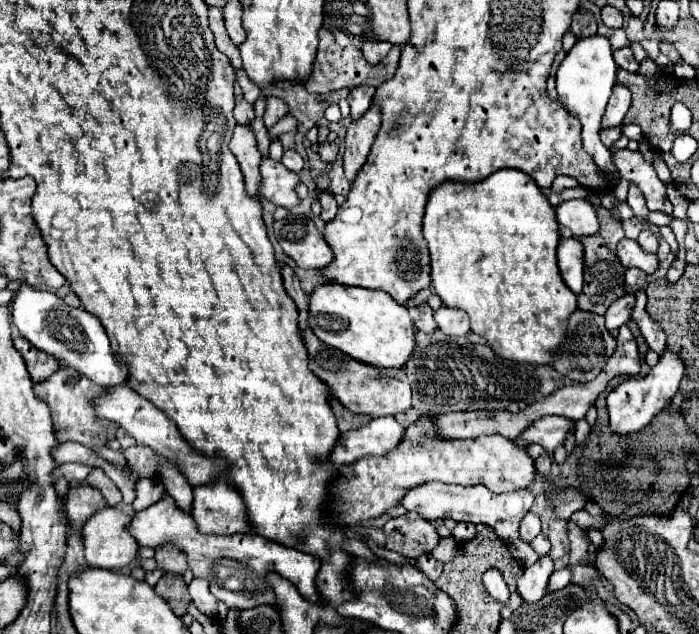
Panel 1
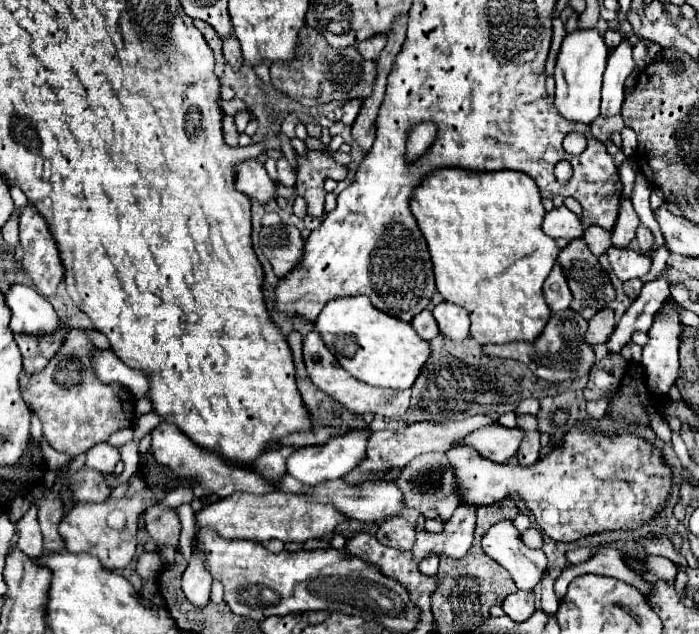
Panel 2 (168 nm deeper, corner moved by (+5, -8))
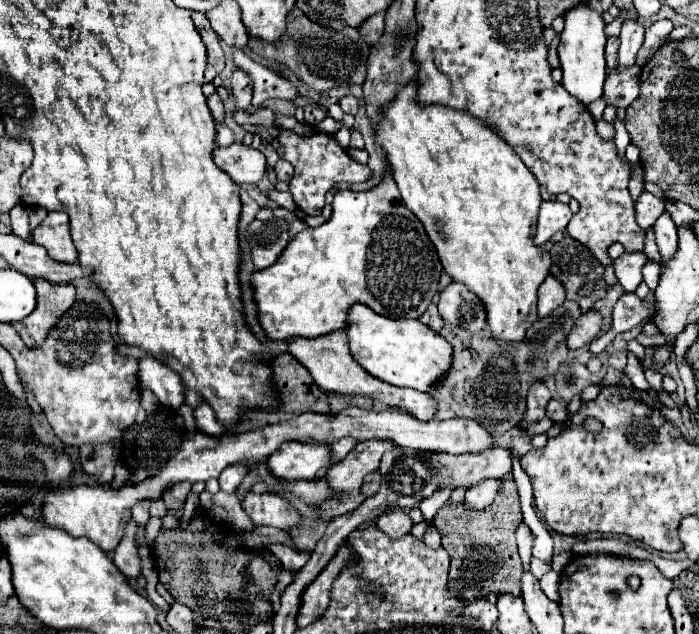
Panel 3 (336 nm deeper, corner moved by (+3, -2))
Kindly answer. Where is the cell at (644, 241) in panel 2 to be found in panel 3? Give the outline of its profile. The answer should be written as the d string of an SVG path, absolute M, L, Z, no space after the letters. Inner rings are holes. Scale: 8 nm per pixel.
M643 190L635 202L635 208L637 208L637 224L643 230L649 230L653 222L665 212L665 198L659 198Z

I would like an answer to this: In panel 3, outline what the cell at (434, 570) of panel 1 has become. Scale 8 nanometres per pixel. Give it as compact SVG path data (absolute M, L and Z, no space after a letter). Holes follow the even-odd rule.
M427 522L427 530L425 530L425 534L423 534L423 542L425 542L429 548L439 548L439 546L441 546L441 534L437 532L437 528L435 528L431 522Z

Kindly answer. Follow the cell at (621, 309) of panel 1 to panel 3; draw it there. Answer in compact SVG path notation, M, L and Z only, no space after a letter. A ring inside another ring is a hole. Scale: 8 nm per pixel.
M585 312L577 318L577 324L573 326L573 332L569 332L565 344L569 350L577 350L587 346L601 330L603 318L597 312Z

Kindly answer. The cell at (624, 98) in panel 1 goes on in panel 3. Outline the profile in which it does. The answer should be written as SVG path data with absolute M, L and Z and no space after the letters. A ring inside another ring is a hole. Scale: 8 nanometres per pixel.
M627 18L621 28L621 48L619 48L619 68L627 68L635 64L637 50L645 40L645 28L639 20Z

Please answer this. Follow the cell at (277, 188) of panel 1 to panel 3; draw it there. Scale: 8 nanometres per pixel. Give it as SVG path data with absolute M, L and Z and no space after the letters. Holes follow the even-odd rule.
M229 144L213 150L213 162L231 176L233 182L245 184L245 182L259 182L265 174L265 156L255 150L247 148L243 144Z

